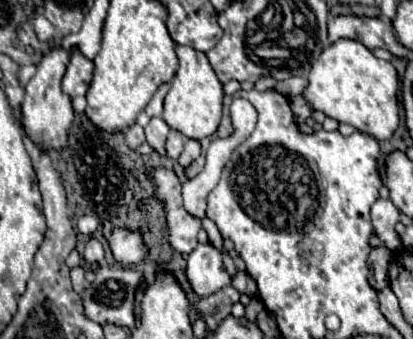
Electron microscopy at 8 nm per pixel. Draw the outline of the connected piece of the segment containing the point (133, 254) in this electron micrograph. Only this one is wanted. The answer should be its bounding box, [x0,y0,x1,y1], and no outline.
[108,228,148,264]

